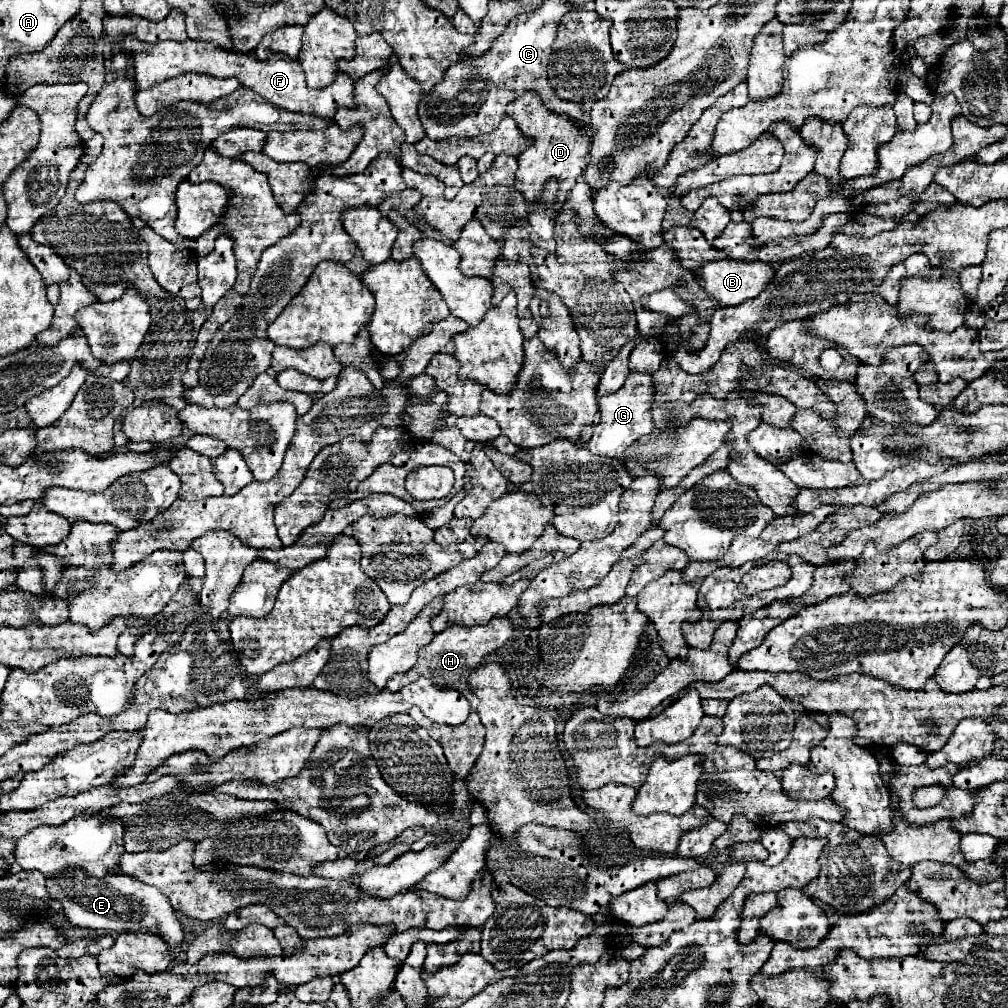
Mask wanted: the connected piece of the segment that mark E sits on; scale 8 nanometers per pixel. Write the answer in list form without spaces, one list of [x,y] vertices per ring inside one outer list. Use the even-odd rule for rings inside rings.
[[[107,813],[99,815],[77,815],[73,821],[67,821],[65,825],[59,827],[37,827],[17,839],[17,847],[13,851],[15,861],[21,865],[25,871],[41,871],[47,877],[47,889],[49,895],[63,905],[63,913],[69,917],[69,921],[77,927],[87,927],[87,929],[109,929],[109,931],[157,931],[163,941],[169,945],[171,951],[177,951],[185,943],[185,933],[175,917],[175,911],[169,903],[169,899],[159,891],[149,885],[141,885],[141,881],[133,881],[131,877],[117,877],[113,873],[113,865],[117,865],[117,857],[125,853],[123,849],[123,823],[121,819],[109,819]]]

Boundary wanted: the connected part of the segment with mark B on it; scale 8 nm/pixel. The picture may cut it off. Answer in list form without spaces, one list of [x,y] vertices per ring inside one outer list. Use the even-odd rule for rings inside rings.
[[[709,261],[695,271],[697,281],[707,293],[713,293],[723,307],[741,305],[755,299],[773,279],[775,269],[769,263],[743,261]]]

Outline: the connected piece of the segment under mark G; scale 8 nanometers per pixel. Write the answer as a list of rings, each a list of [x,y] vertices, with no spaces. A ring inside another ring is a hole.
[[[631,371],[623,383],[623,387],[617,393],[605,395],[599,399],[599,411],[601,421],[595,427],[595,433],[591,441],[587,443],[589,451],[595,455],[605,455],[613,459],[621,459],[621,453],[635,443],[639,437],[653,431],[651,421],[651,405],[653,405],[653,393],[655,393],[655,381],[649,373],[635,373]]]

